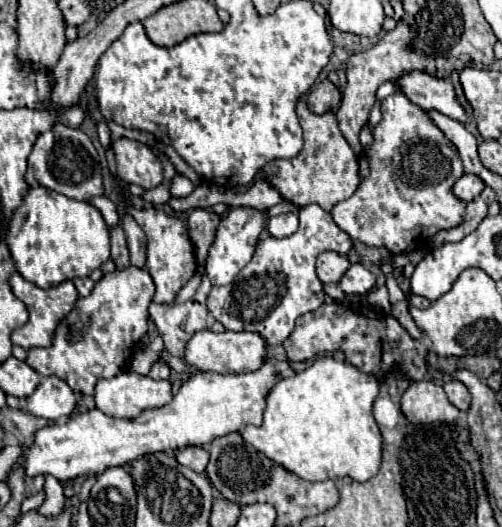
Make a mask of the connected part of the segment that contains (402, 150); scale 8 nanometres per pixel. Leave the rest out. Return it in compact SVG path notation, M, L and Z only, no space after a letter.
M402 93L390 95L380 105L382 121L374 129L374 143L366 151L370 157L370 175L360 183L356 193L332 207L332 219L352 239L364 245L386 247L392 255L410 253L424 247L430 237L440 229L456 227L464 217L464 201L454 201L452 185L464 175L460 155L448 137L428 121L428 113L418 105L412 105Z

